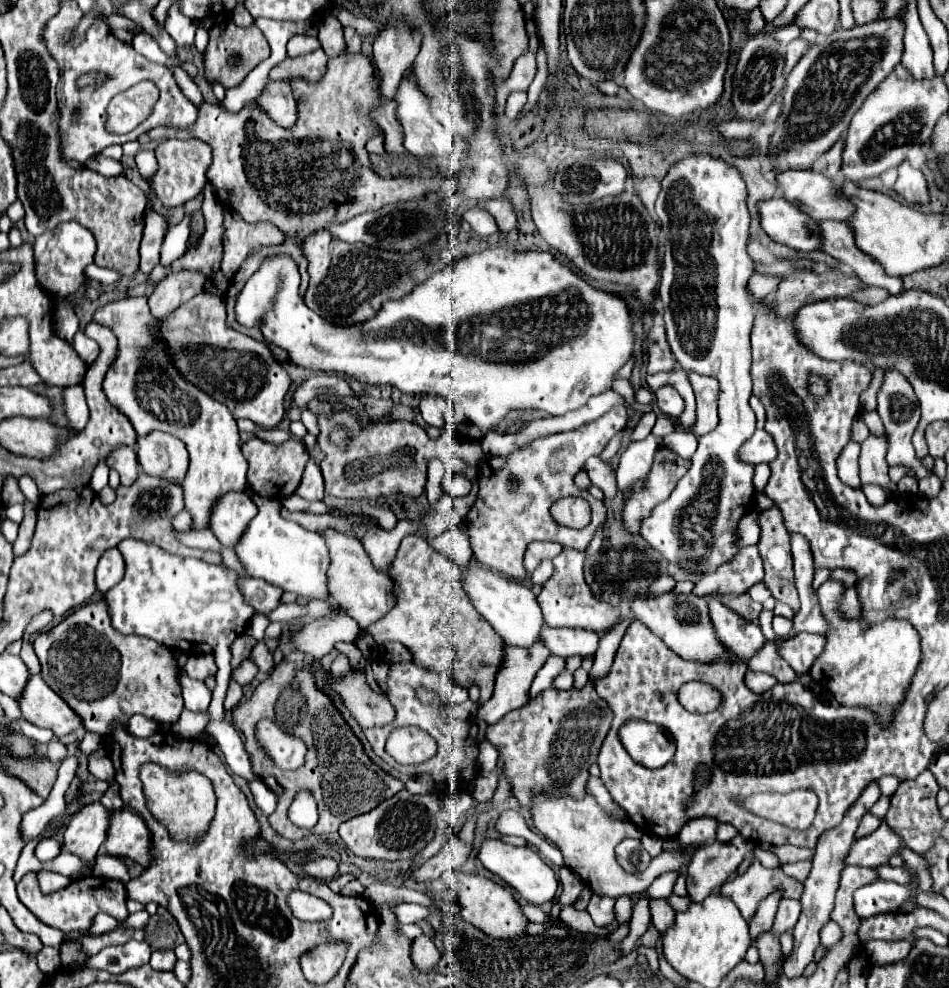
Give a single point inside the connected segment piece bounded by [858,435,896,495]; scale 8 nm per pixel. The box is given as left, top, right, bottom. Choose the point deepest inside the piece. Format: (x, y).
(873, 469)

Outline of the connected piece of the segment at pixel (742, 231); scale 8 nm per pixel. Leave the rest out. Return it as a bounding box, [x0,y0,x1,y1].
[640,153,756,573]

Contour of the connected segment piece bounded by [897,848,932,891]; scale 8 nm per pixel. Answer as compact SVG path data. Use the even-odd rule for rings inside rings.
M904 848L897 853L903 858L903 865L915 873L918 880L918 887L922 891L932 891L932 879L930 879L930 871L928 871L926 858L909 848Z

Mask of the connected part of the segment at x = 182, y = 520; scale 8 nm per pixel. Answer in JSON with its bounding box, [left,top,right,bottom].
[174,511,192,531]

